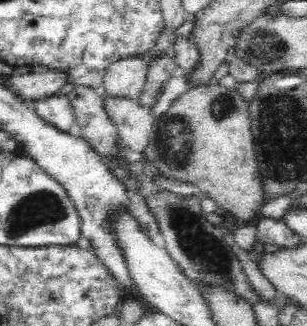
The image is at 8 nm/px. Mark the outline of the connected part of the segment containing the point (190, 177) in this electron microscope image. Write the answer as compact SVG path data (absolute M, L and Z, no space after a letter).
M211 82L191 87L174 99L169 108L170 111L167 112L182 117L194 133L190 159L186 165L172 169L164 163L164 159L158 157L158 151L146 147L144 162L154 165L166 178L198 186L206 197L215 201L221 212L231 212L238 220L253 223L260 217L257 209L265 197L255 158L249 102L235 89Z

